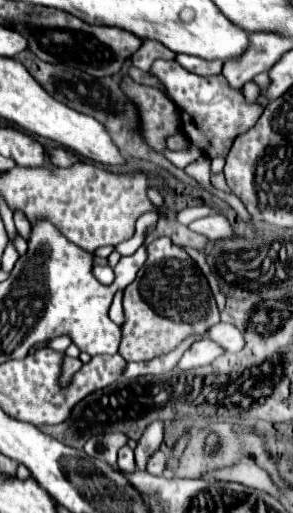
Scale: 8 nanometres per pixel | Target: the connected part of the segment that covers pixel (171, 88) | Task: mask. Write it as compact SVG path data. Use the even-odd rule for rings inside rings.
M156 60L154 68L150 68L150 74L160 80L164 94L180 110L182 132L188 136L188 140L196 148L200 148L202 152L208 152L208 158L218 158L218 156L226 158L232 146L232 140L244 134L246 130L250 130L262 114L262 106L258 102L246 102L242 96L242 90L230 88L222 74L198 76L194 72L184 70L176 60L172 62Z

